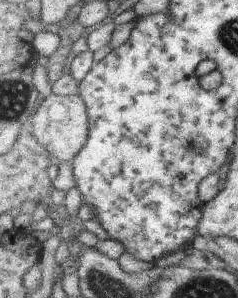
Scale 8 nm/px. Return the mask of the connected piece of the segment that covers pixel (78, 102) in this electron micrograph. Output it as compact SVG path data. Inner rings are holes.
M55 92L44 99L32 116L33 135L49 150L57 163L70 163L86 147L91 134L90 112L83 95L60 95Z

